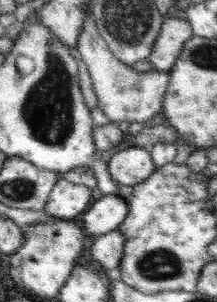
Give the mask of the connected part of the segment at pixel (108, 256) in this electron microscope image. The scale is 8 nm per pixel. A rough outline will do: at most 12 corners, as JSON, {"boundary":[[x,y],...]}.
{"boundary":[[114,230],[91,239],[86,256],[114,270],[120,264],[124,236]]}

